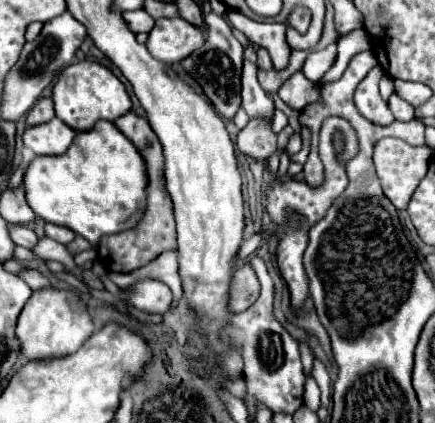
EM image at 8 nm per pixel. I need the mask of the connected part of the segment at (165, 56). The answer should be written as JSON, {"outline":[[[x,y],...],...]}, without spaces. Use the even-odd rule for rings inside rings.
{"outline":[[[180,16],[158,18],[146,40],[148,52],[164,64],[176,64],[184,60],[202,44],[204,44],[202,30]]]}

